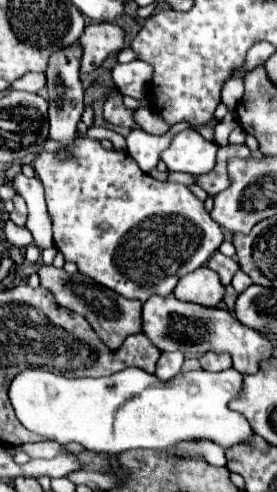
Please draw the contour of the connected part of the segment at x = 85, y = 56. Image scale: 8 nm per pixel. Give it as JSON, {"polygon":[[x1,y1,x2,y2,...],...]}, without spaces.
{"polygon":[[92,24,86,26,82,38,80,72,94,72,110,54,124,48,124,30,118,24]]}

